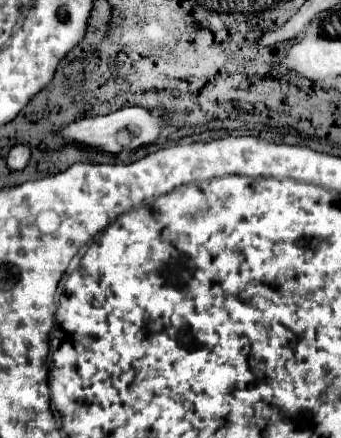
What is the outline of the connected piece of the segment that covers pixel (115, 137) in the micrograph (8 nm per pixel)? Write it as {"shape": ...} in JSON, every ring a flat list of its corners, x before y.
{"shape":[[125,107,115,113,107,113,101,117,91,117,91,119,81,119,77,123,71,123,65,129,61,129,61,135,69,141,97,147,107,153,119,153,123,149,133,151,137,147,151,145,163,131,165,131,165,119,159,119,157,115,143,107]]}

